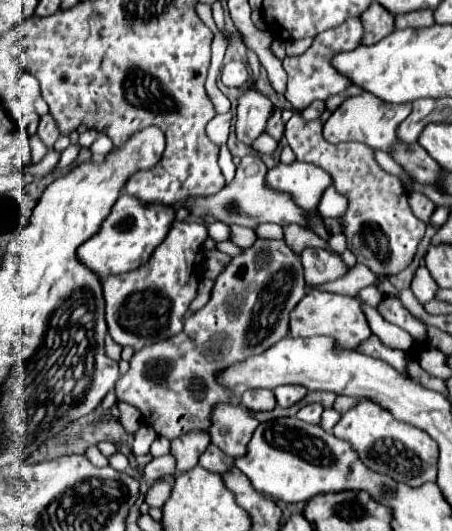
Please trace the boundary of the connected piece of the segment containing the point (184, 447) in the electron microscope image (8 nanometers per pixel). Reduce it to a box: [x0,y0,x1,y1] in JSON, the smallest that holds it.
[171,432,209,472]

